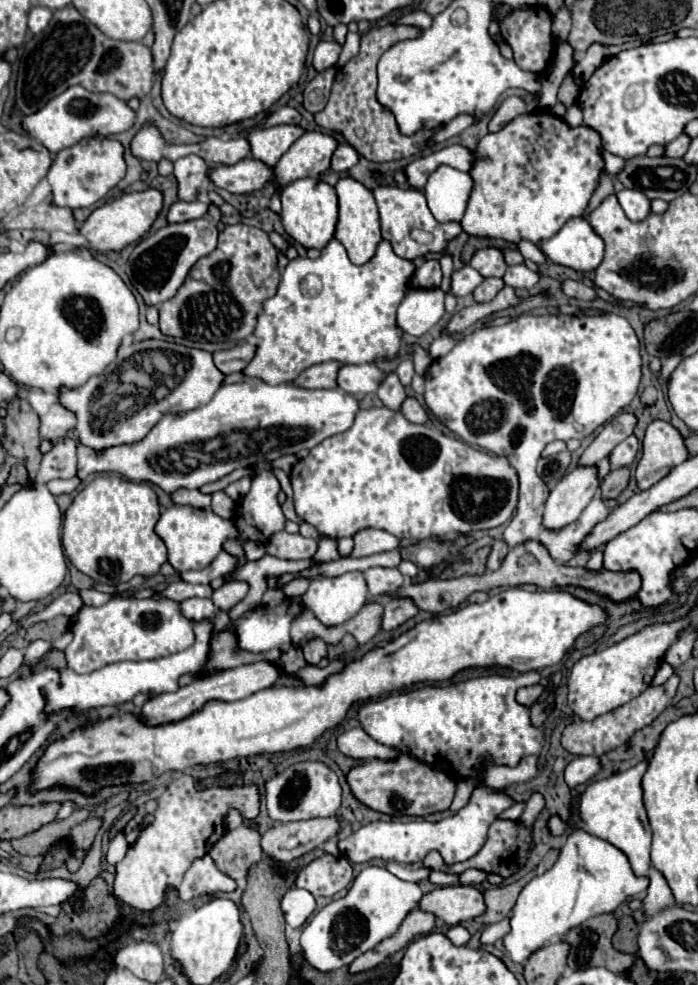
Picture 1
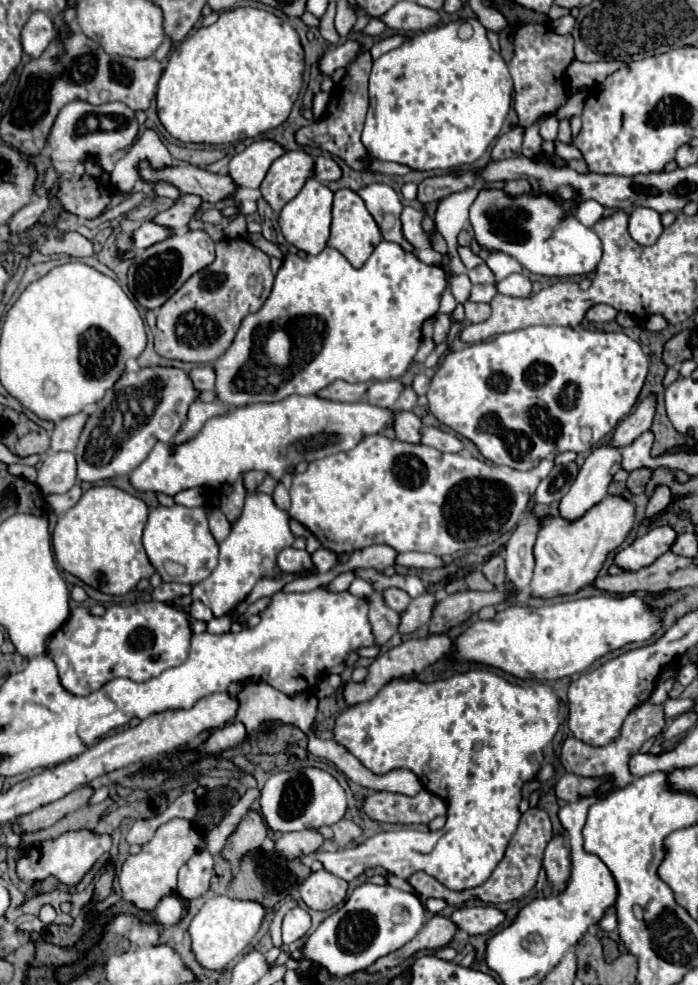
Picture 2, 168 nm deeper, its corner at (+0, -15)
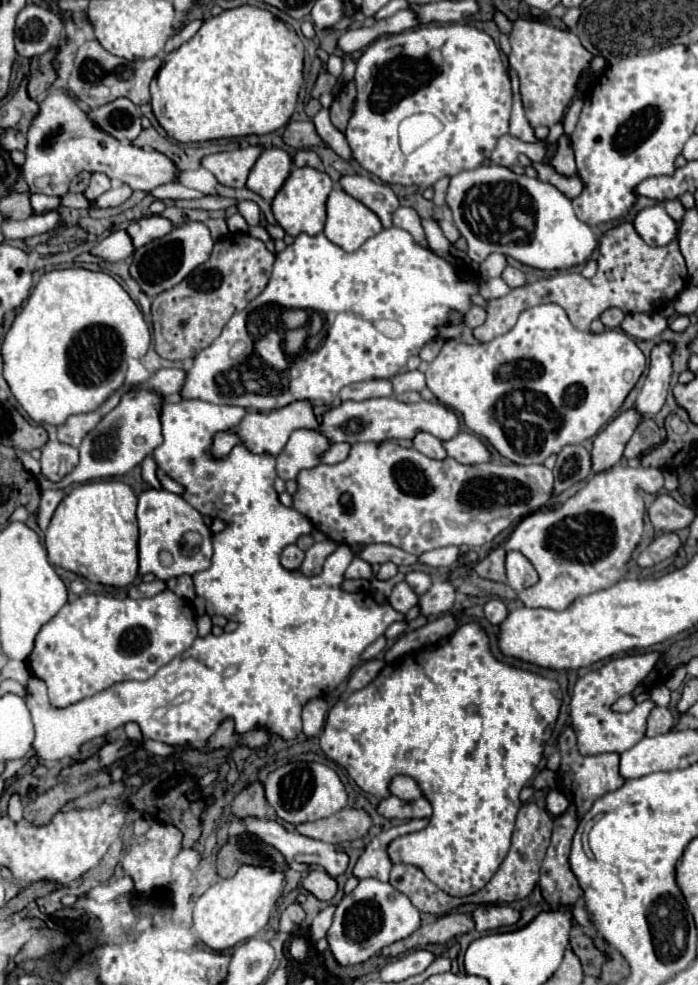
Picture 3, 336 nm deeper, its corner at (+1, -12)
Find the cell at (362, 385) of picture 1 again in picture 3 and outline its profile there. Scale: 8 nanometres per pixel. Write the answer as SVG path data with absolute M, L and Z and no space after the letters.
M403 371L391 379L395 397L405 391L423 391L425 389L425 375L421 371Z

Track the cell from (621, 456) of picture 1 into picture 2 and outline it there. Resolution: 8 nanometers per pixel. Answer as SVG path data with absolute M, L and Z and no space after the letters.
M646 430L630 446L624 446L622 448L622 468L630 472L636 468L644 468L644 466L650 466L650 468L660 466L660 462L656 462L650 456L652 444L654 444L654 434L652 430Z

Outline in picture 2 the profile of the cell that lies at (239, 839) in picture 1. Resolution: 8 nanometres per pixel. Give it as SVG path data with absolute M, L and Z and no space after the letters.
M248 810L246 816L240 820L238 828L228 836L222 856L236 870L236 864L240 864L240 856L244 856L244 852L250 852L252 848L260 848L264 838L266 838L264 818L256 810Z

